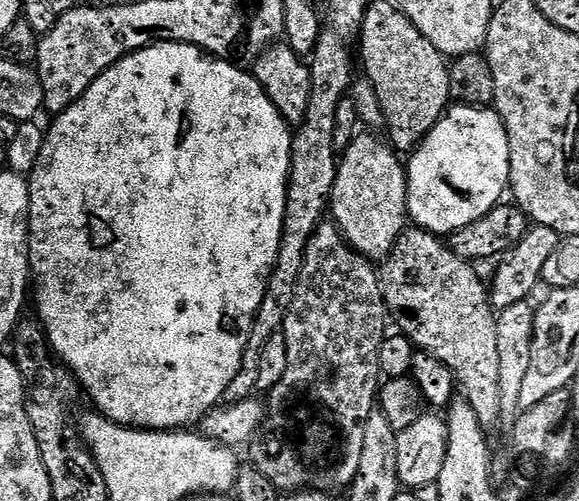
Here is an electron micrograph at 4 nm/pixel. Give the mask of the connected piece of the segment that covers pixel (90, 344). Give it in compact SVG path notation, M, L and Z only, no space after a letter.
M153 43L127 55L106 69L70 109L51 122L38 165L28 179L28 265L34 280L35 314L44 324L48 344L75 375L83 394L92 398L91 406L110 421L145 431L191 428L223 400L230 381L234 381L258 305L266 297L268 282L276 268L292 164L293 128L278 113L255 74L234 63L225 63L192 43Z

